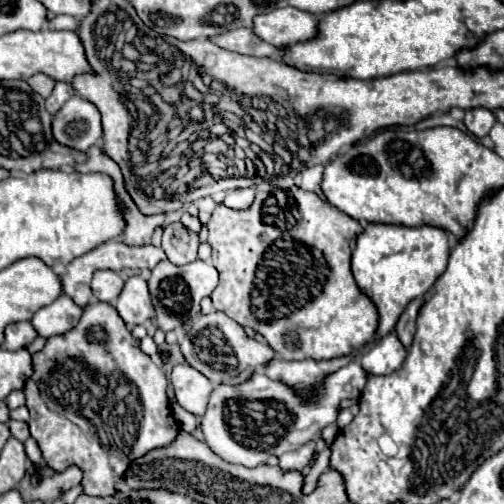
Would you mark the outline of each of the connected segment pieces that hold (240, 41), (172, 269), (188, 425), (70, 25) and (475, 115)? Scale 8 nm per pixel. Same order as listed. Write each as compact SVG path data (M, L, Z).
M234 29L226 31L218 37L212 39L216 45L240 53L240 55L250 55L250 57L280 57L280 47L268 45L266 41L260 41L252 29Z
M168 259L160 261L152 269L152 277L148 279L152 303L156 309L158 327L162 331L172 331L172 329L180 327L186 317L198 315L200 313L200 301L204 297L208 297L216 285L218 285L218 271L214 269L214 265L210 265L202 259L196 259L196 261L192 261L188 265L180 265L180 267L172 265Z
M168 389L166 393L168 393L168 401L170 401L170 407L172 407L172 413L174 413L174 419L176 419L178 427L180 427L182 431L186 431L186 433L190 433L190 435L192 435L192 433L194 433L194 429L198 427L196 417L178 405L178 401L176 401L174 393L172 393L172 389Z
M56 15L50 19L50 29L68 29L68 31L76 31L80 29L80 21L72 15Z
M476 107L476 109L468 109L466 115L464 115L464 125L466 129L476 135L478 139L480 137L486 137L492 129L492 125L496 123L496 117L492 111L488 109L482 109L482 107Z

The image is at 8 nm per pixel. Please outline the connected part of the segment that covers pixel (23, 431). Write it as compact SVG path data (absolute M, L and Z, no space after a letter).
M10 421L8 427L10 427L10 433L12 433L18 441L22 441L22 443L30 437L30 433L28 433L28 425L22 423L22 421Z

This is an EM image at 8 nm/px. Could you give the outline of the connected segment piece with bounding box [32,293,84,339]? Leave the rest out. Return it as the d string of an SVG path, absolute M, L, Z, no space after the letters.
M62 293L54 303L42 307L36 311L32 317L32 325L42 337L54 337L54 335L64 335L68 329L74 329L82 317L82 309L66 295Z

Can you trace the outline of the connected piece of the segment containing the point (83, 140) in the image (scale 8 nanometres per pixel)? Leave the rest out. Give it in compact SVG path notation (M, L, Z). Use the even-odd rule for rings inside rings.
M70 97L52 121L52 131L58 143L78 151L88 151L102 141L100 111L82 97Z

